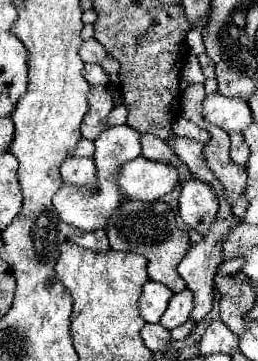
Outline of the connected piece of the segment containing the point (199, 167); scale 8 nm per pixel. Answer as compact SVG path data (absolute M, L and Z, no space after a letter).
M175 137L171 141L171 149L191 169L191 173L195 173L195 177L199 177L201 181L209 183L215 189L217 197L221 197L223 187L221 187L219 179L215 177L215 173L207 167L207 161L205 161L205 155L203 155L205 143L191 141L191 139L185 139L185 137Z

